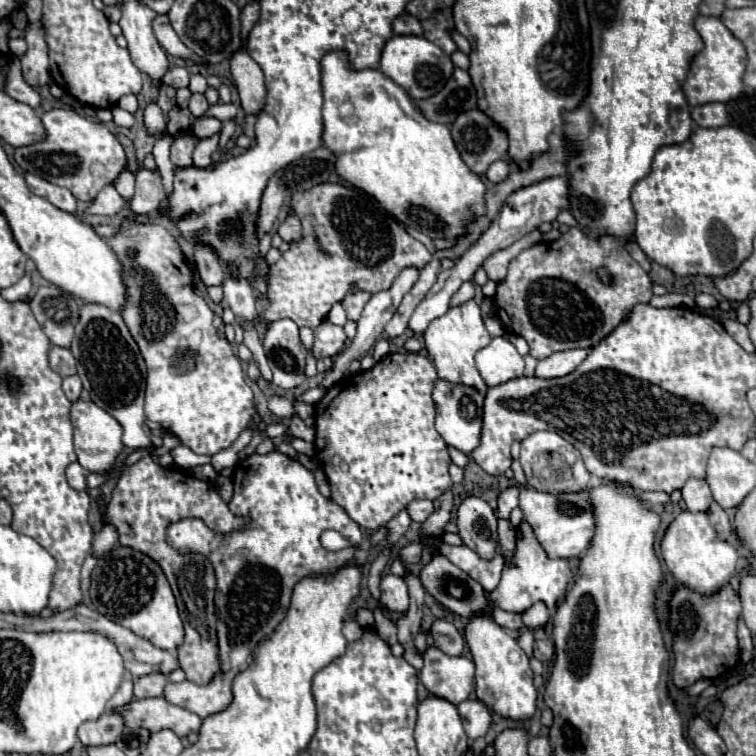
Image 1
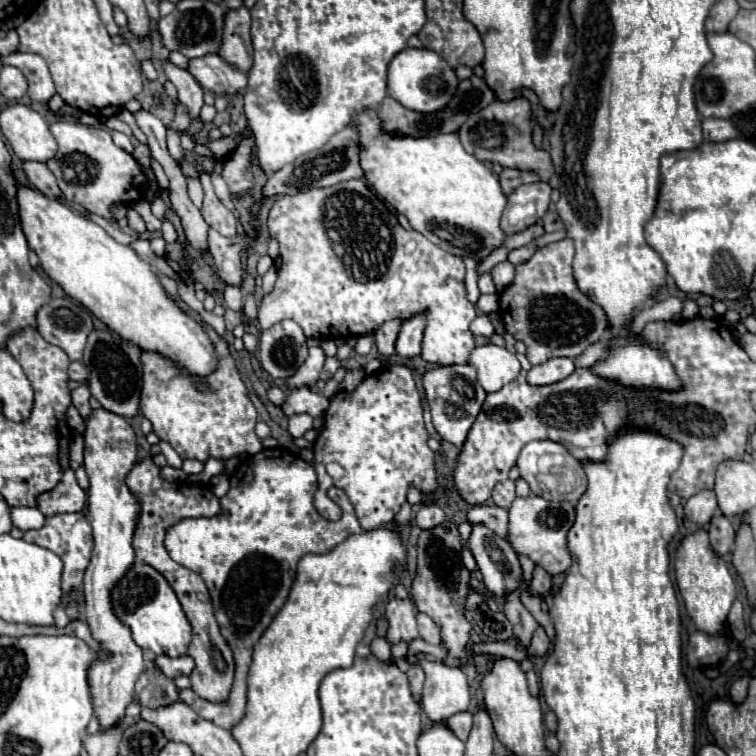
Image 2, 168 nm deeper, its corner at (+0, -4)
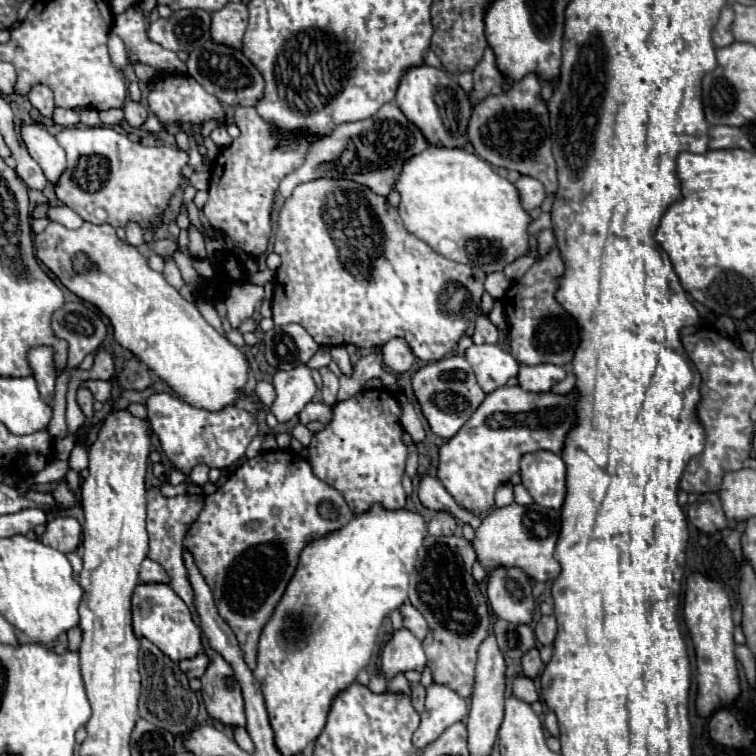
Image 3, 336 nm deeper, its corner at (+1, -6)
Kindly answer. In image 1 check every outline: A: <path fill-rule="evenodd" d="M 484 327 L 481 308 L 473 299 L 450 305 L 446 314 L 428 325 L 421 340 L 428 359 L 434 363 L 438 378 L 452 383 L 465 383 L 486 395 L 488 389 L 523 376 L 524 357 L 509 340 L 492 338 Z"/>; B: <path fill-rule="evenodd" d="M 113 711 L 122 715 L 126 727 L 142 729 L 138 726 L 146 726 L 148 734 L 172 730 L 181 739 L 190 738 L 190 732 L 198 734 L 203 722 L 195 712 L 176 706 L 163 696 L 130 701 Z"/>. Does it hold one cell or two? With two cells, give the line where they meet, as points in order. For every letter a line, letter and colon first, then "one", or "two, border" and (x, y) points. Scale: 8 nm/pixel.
A: two, border (492, 338), (474, 357), (475, 368), (489, 388)
B: one

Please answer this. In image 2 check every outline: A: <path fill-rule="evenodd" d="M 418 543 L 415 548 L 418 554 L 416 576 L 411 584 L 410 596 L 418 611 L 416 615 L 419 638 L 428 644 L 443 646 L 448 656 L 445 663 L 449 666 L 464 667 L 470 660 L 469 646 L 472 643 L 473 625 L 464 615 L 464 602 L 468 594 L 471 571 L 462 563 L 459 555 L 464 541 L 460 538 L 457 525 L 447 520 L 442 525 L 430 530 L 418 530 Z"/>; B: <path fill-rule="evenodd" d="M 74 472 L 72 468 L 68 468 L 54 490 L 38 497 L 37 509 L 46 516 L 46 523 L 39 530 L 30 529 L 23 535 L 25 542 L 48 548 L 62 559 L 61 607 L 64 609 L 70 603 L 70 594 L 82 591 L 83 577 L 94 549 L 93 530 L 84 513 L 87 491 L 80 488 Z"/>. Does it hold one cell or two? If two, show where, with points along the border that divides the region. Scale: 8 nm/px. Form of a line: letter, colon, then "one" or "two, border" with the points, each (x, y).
A: two, border (418, 612), (425, 613), (438, 626), (442, 641), (441, 645)
B: two, border (83, 511), (58, 512), (46, 517)

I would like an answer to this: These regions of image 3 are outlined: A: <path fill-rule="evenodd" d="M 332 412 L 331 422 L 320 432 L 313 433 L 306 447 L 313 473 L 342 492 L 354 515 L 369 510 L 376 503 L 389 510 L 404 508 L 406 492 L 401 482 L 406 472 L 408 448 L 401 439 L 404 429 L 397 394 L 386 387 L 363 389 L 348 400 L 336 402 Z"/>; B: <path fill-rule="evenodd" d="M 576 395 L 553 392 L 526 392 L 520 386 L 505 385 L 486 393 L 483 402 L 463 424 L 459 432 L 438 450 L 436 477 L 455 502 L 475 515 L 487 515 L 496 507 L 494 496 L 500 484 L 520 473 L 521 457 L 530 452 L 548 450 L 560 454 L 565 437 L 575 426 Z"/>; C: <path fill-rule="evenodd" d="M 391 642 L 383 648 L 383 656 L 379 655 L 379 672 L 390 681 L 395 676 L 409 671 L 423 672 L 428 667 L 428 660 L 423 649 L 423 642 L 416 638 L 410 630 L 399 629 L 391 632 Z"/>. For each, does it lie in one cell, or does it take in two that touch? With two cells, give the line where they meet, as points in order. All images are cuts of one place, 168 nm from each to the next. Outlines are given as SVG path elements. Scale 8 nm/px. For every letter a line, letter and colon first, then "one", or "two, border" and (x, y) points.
A: one
B: one
C: one

